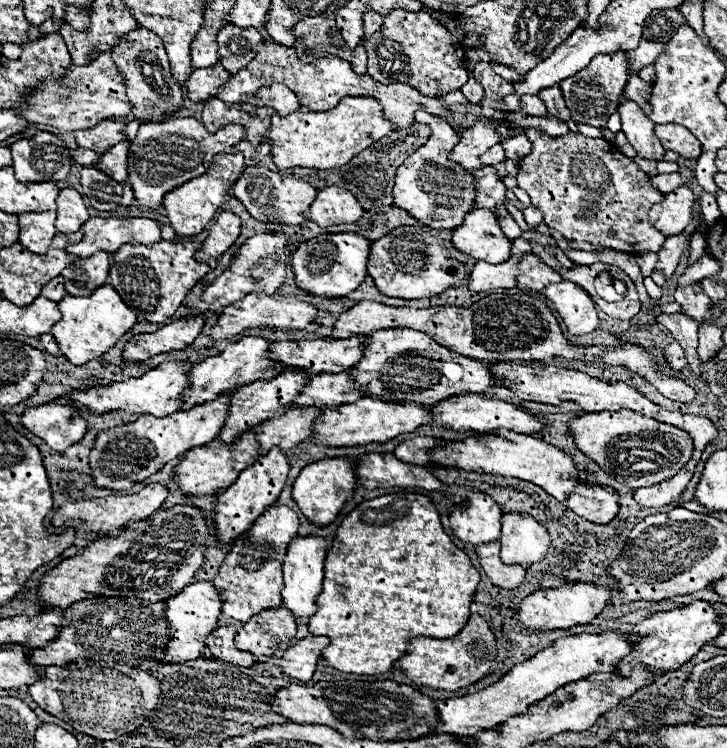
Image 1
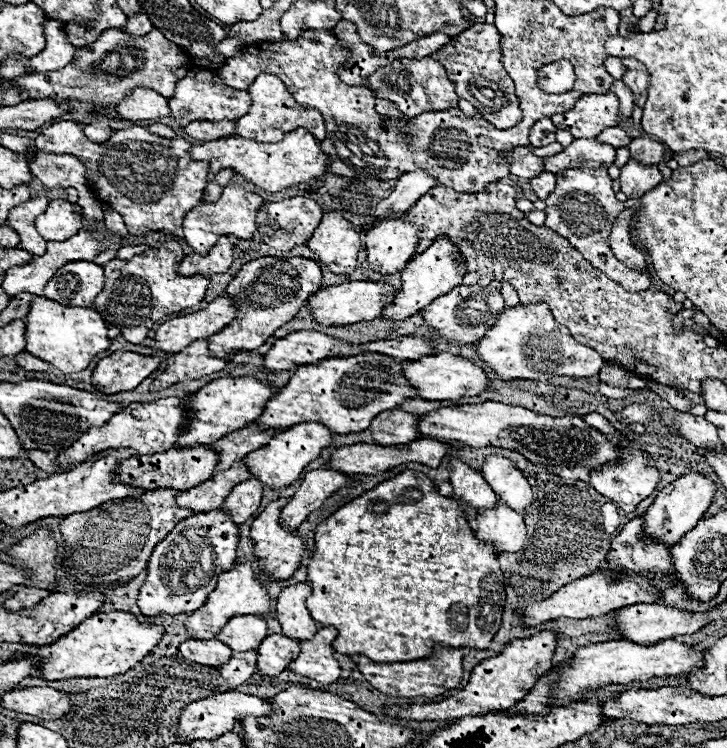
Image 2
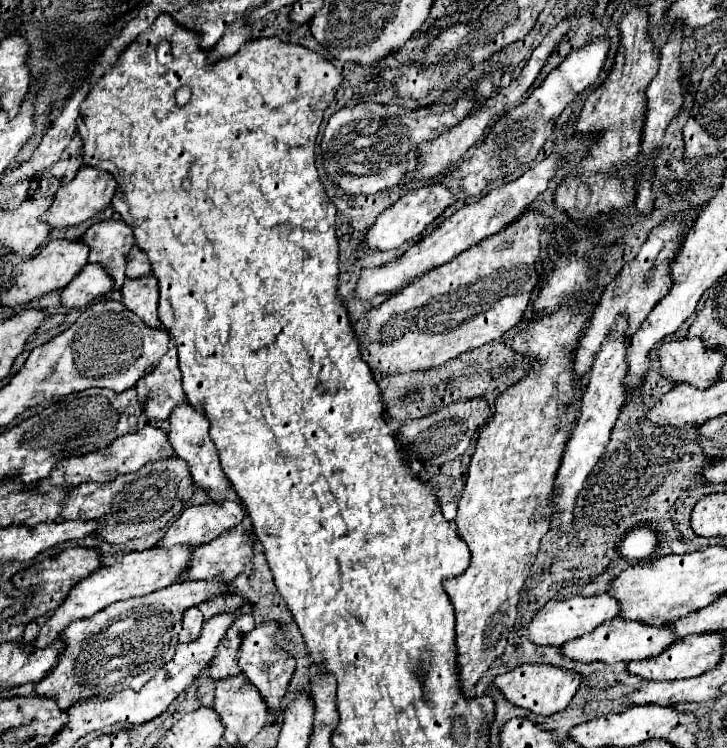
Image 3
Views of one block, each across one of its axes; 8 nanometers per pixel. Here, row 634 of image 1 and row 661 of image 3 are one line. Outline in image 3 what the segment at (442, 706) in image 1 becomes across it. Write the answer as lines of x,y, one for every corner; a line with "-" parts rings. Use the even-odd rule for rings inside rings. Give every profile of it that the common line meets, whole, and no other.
614,618
612,622
600,624
596,630
574,638
570,642
562,644
562,656
574,662
604,662
604,664
616,664
616,662
630,662
630,660
644,660
652,658
654,654
660,654
664,648
672,644
670,628
664,626
648,626
642,622
626,622
622,618

